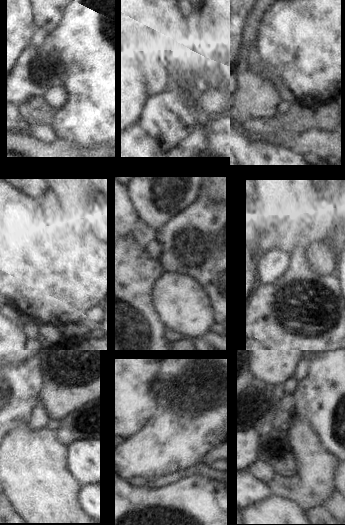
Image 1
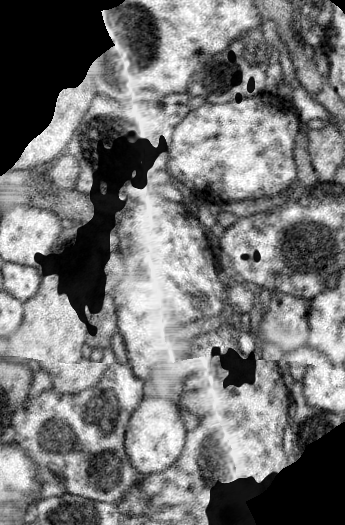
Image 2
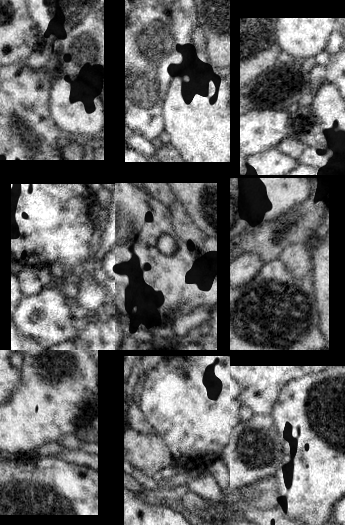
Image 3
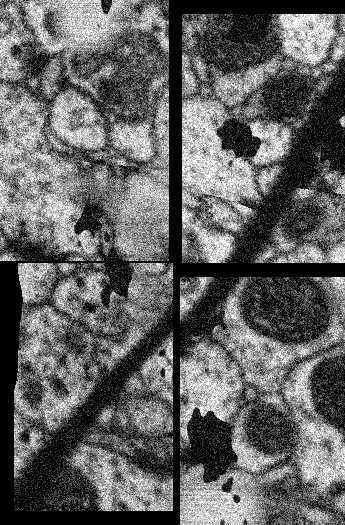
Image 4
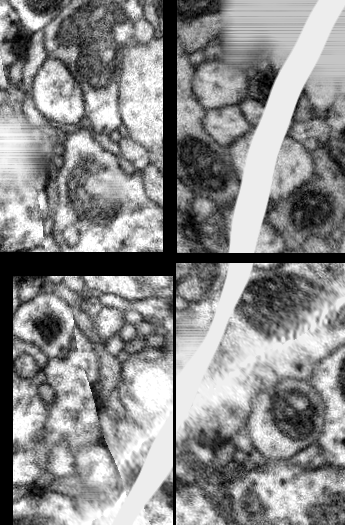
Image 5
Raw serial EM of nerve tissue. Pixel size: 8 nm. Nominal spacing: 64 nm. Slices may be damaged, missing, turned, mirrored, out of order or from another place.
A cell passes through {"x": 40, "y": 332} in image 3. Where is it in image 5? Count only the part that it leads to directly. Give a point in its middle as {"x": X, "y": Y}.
{"x": 48, "y": 321}

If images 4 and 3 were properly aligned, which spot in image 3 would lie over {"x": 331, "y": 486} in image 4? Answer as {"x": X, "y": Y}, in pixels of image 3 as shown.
{"x": 320, "y": 500}

